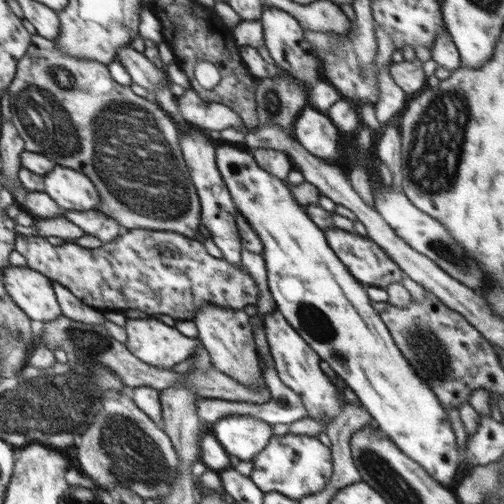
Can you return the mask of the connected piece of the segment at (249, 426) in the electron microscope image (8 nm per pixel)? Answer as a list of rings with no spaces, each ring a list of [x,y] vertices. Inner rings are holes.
[[[233,414],[217,420],[212,429],[228,454],[250,462],[274,436],[271,426],[248,414]]]

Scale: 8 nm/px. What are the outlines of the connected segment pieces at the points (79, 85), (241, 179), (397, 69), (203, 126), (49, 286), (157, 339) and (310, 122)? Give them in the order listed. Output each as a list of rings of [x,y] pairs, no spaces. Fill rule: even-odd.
[[[31,35],[31,47],[18,63],[19,71],[8,88],[13,99],[16,127],[25,140],[25,150],[42,154],[57,165],[80,170],[87,175],[91,182],[100,186],[98,190],[102,202],[99,204],[99,211],[114,218],[124,230],[142,228],[174,231],[194,239],[200,228],[200,202],[192,186],[194,180],[191,179],[190,168],[186,168],[184,164],[179,139],[182,132],[178,125],[152,97],[136,96],[131,86],[122,86],[115,82],[110,66],[68,56],[52,40],[44,38],[43,35]],[[70,130],[76,136],[76,152],[66,150],[68,136],[72,136],[68,134]]]
[[[222,142],[215,147],[220,176],[238,212],[242,213],[253,226],[254,232],[262,241],[269,291],[277,309],[302,340],[315,350],[324,362],[328,362],[337,376],[352,388],[380,431],[392,439],[404,454],[420,463],[420,466],[423,466],[424,470],[427,470],[428,474],[441,485],[454,484],[458,470],[458,448],[454,432],[448,422],[448,414],[432,389],[422,378],[416,376],[408,361],[402,356],[379,312],[372,307],[372,302],[366,294],[367,288],[332,250],[324,230],[318,228],[308,218],[304,205],[294,200],[290,189],[286,187],[286,181],[262,170],[248,151],[234,147],[234,144],[224,143],[226,146],[220,144]]]
[[[404,60],[391,64],[389,74],[408,97],[413,97],[427,87],[427,77],[422,60]]]
[[[192,88],[185,91],[182,97],[176,98],[176,102],[178,112],[190,126],[206,132],[234,128],[248,133],[236,112],[224,104],[217,104],[215,100],[202,100]]]
[[[30,267],[4,268],[6,289],[28,318],[40,322],[56,321],[63,314],[55,294],[54,283],[40,271]]]
[[[154,316],[127,319],[127,349],[142,362],[170,369],[195,352],[203,342],[198,337],[186,338],[176,328],[166,326]]]
[[[305,107],[291,133],[310,154],[328,162],[338,160],[342,154],[340,136],[332,121],[324,114]]]

